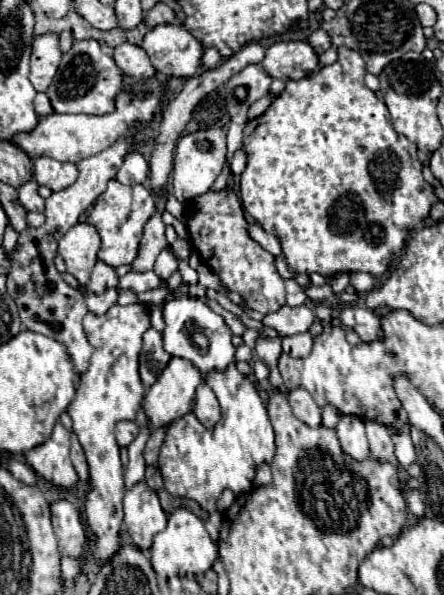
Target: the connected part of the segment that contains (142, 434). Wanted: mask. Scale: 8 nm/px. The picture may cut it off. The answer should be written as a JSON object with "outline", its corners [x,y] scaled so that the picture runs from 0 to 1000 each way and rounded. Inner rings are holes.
{"outline":[[[318,716],[313,723],[313,733],[286,750],[291,756],[291,780],[282,787],[282,817],[295,820],[300,813],[318,810],[322,807],[322,797],[327,797],[327,773],[322,773],[322,753],[327,753],[327,743],[336,736],[340,723],[331,716]]]}

